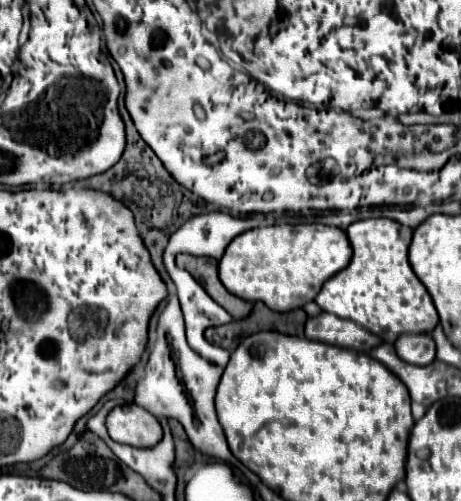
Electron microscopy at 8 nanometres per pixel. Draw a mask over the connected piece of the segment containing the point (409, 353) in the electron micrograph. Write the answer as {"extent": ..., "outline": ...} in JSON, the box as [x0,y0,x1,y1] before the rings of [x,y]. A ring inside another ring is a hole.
{"extent":[394,333,436,365],"outline":[[[404,333],[394,343],[396,353],[406,363],[428,365],[436,359],[436,345],[428,333]]]}

